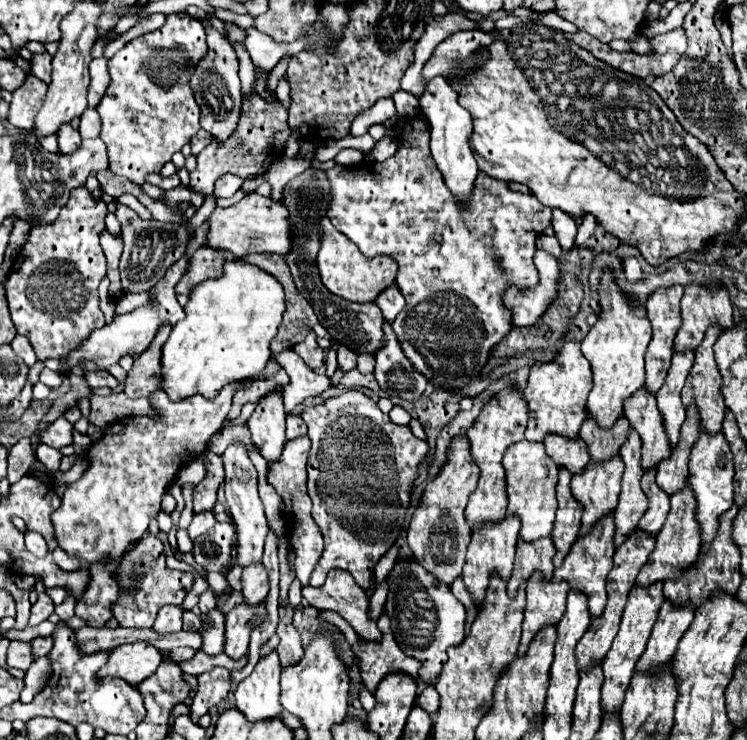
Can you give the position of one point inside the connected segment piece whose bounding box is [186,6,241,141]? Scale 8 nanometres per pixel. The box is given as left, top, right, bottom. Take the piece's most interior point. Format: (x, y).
(214, 80)

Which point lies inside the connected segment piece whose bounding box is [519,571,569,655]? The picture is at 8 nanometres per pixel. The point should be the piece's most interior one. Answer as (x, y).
(545, 599)

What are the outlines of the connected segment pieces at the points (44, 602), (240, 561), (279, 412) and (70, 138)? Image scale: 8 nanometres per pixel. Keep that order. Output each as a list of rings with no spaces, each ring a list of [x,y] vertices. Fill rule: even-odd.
[[[43,591],[43,593],[39,593],[39,599],[37,599],[37,603],[31,607],[31,617],[29,617],[29,625],[37,625],[37,623],[41,623],[41,621],[45,621],[51,613],[53,613],[53,609],[55,609],[55,603],[51,601],[51,597]]]
[[[229,443],[227,451],[223,453],[223,461],[225,461],[225,497],[227,497],[227,503],[229,503],[229,511],[231,511],[231,517],[237,525],[237,565],[241,567],[247,567],[251,563],[257,563],[261,561],[261,555],[263,555],[263,543],[265,543],[265,535],[269,531],[269,525],[267,525],[267,519],[265,519],[265,513],[263,513],[263,503],[259,499],[259,493],[257,493],[257,471],[247,455],[247,447],[245,443]]]
[[[279,389],[261,397],[247,421],[251,439],[267,461],[275,461],[281,455],[285,443],[285,417],[283,391]]]
[[[71,123],[63,125],[59,129],[59,151],[61,153],[73,153],[79,145],[81,145],[79,131],[75,127],[71,127]]]

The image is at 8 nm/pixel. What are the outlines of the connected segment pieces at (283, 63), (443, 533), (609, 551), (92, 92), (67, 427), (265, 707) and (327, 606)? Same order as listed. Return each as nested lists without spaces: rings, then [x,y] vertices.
[[[283,58],[270,72],[267,88],[271,94],[275,94],[279,81],[286,74],[289,58]]]
[[[465,435],[453,437],[447,449],[447,461],[439,469],[437,477],[431,479],[423,489],[421,501],[415,507],[407,527],[407,543],[415,559],[447,585],[451,585],[453,579],[461,575],[461,567],[465,563],[465,553],[471,539],[471,527],[467,527],[465,507],[469,495],[477,487],[477,477],[479,467],[475,467],[471,455],[471,441]]]
[[[609,511],[597,523],[593,523],[587,533],[579,535],[577,541],[571,545],[571,551],[567,553],[563,565],[559,569],[555,569],[555,573],[553,573],[555,581],[567,579],[573,589],[579,589],[579,591],[589,595],[591,619],[595,619],[595,617],[599,617],[603,613],[603,607],[605,607],[605,601],[607,601],[605,581],[607,581],[607,573],[613,567],[613,553],[615,553],[615,545],[613,545],[615,521],[613,521],[613,515],[615,515],[615,511]]]
[[[93,59],[89,64],[90,84],[88,88],[88,108],[95,109],[99,105],[99,99],[103,99],[103,95],[109,85],[109,75],[107,75],[107,59]]]
[[[59,417],[55,423],[51,423],[51,427],[47,427],[47,431],[43,431],[43,435],[39,435],[39,439],[49,447],[61,449],[63,445],[71,445],[71,433],[73,425],[65,417]]]
[[[271,651],[269,655],[261,657],[255,671],[237,685],[237,707],[241,713],[245,713],[247,719],[259,721],[281,715],[283,709],[279,703],[279,673],[279,655],[277,651]]]
[[[331,571],[321,587],[303,587],[303,599],[319,611],[339,613],[357,635],[377,641],[379,629],[375,621],[369,621],[369,599],[365,591],[351,579],[349,571]]]

